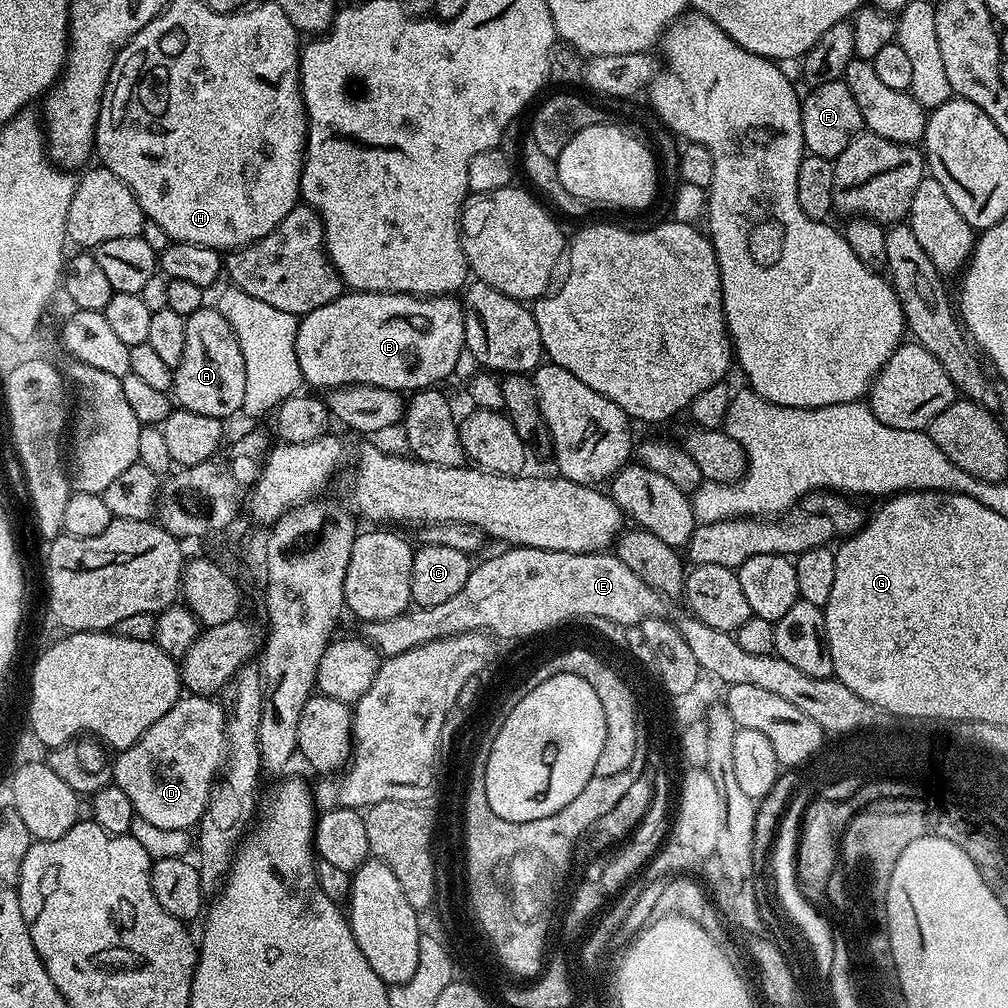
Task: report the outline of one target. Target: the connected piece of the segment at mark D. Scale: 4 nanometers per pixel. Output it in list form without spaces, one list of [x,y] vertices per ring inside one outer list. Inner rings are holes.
[[[181,695],[180,699],[134,746],[123,749],[116,760],[116,765],[111,765],[112,779],[130,798],[130,806],[134,806],[137,817],[153,826],[165,830],[192,830],[199,825],[204,807],[212,796],[212,785],[217,783],[221,775],[228,750],[228,739],[224,733],[226,708],[219,699],[210,696]]]

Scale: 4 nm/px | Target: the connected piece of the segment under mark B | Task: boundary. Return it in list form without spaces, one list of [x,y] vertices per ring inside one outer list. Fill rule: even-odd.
[[[348,290],[334,302],[326,302],[326,306],[318,306],[318,310],[310,310],[305,316],[299,317],[296,326],[296,353],[300,373],[304,375],[304,384],[309,389],[331,390],[333,388],[346,388],[350,384],[369,384],[386,390],[394,390],[401,394],[419,392],[421,388],[431,388],[439,385],[439,380],[444,380],[455,373],[458,358],[465,352],[464,347],[464,306],[455,295],[451,296],[411,296],[401,292],[358,292]]]

